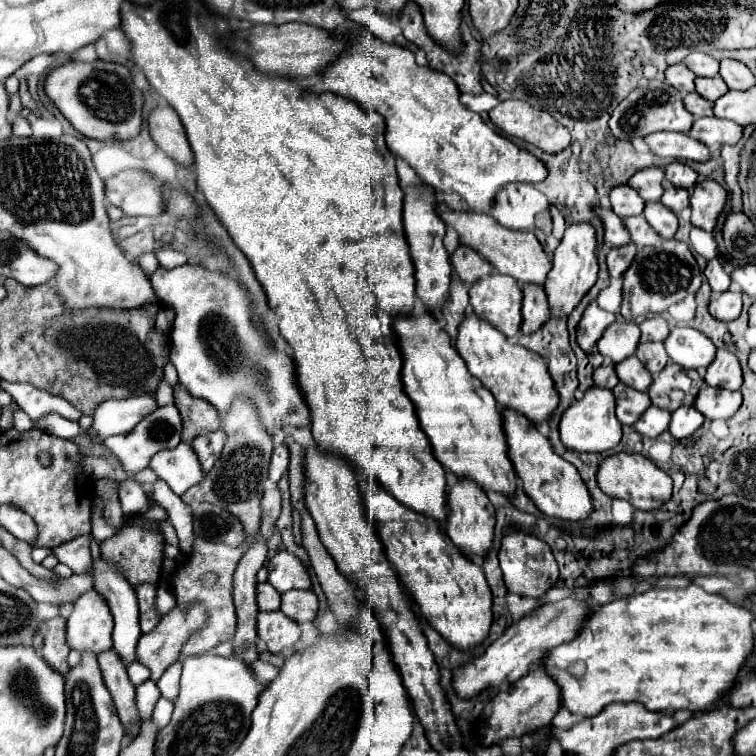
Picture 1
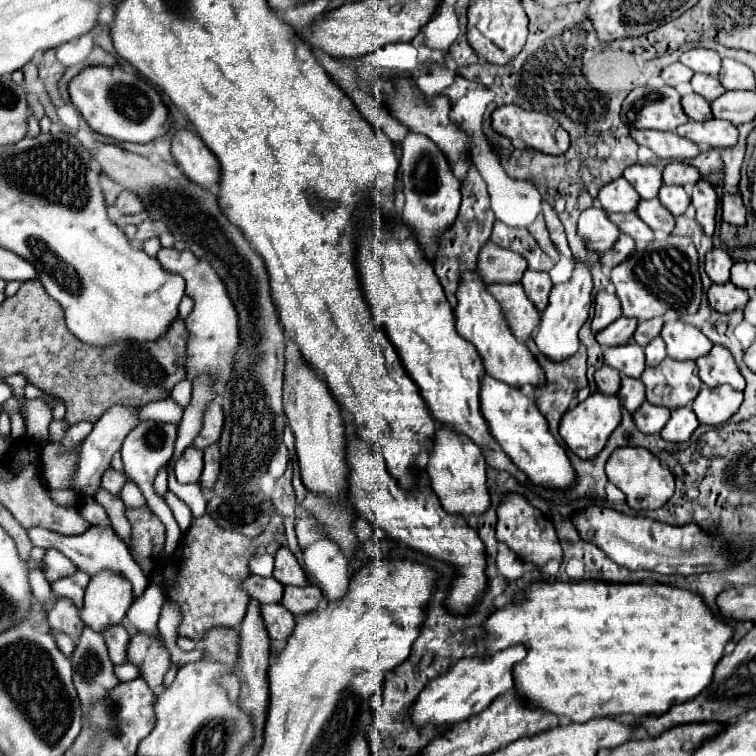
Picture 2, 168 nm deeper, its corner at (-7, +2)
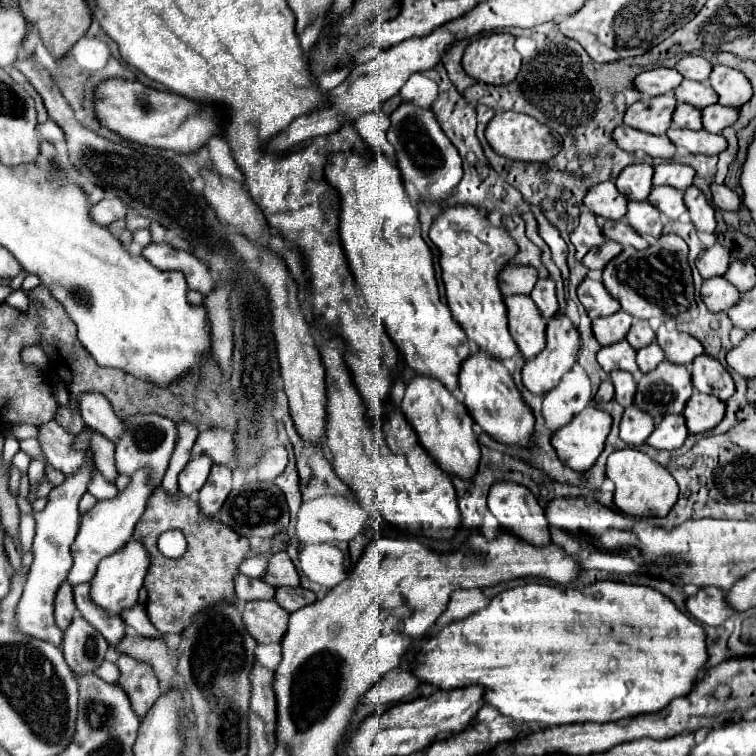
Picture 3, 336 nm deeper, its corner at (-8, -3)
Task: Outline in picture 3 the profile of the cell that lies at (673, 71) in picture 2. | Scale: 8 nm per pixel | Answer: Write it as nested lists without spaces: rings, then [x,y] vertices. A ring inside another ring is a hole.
[[[656,68],[638,74],[634,86],[646,96],[658,96],[676,90],[680,82],[682,82],[682,74],[678,74],[676,68]]]

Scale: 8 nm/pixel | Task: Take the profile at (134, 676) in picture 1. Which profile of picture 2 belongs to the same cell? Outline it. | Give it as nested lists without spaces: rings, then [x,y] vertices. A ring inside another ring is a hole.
[[[131,663],[117,665],[113,671],[115,671],[115,677],[119,681],[131,681],[131,679],[137,679],[139,677],[139,669],[135,669],[135,665],[131,665]]]

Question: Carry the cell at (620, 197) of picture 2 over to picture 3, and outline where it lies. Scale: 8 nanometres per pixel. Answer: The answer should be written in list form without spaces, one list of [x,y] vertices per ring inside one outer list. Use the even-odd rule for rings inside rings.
[[[600,182],[588,190],[584,204],[596,216],[602,216],[608,220],[620,220],[626,214],[628,198],[624,198],[624,194],[620,194],[620,190],[616,188],[614,182]]]

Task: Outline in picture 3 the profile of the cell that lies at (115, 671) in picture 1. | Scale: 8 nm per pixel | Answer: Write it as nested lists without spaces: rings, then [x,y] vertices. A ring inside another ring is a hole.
[[[90,584],[74,586],[74,602],[80,614],[106,638],[110,648],[116,648],[126,634],[126,624],[122,622],[122,618],[120,616],[110,618],[104,610],[94,606],[94,602],[90,600]]]

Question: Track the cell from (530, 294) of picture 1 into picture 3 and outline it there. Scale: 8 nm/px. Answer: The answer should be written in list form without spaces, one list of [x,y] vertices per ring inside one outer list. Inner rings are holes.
[[[540,278],[530,292],[530,298],[538,306],[544,318],[552,318],[558,312],[558,302],[556,302],[556,292],[554,292],[554,280],[552,278]]]

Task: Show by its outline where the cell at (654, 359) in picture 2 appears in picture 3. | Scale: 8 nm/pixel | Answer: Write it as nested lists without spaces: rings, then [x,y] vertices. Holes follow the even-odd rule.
[[[654,342],[652,346],[646,346],[646,348],[640,348],[638,350],[638,356],[636,356],[636,362],[640,366],[640,372],[650,372],[654,370],[660,362],[664,360],[664,352],[660,350],[660,346]]]

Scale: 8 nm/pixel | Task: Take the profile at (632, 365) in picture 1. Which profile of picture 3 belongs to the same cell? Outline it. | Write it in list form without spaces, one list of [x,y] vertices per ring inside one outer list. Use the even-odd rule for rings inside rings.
[[[618,342],[612,346],[604,346],[598,352],[598,364],[606,370],[628,370],[630,374],[638,372],[636,366],[636,350],[628,342]]]

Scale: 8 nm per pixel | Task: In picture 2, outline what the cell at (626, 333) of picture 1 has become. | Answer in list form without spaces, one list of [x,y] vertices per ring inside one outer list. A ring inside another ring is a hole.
[[[619,317],[605,329],[595,333],[595,339],[601,347],[615,347],[615,345],[625,345],[631,341],[631,335],[637,329],[637,319],[635,317]]]

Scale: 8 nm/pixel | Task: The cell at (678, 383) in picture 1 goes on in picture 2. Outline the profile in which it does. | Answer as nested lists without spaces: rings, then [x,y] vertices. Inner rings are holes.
[[[671,357],[661,361],[657,367],[647,367],[641,381],[647,387],[647,401],[667,409],[689,405],[701,389],[699,375],[695,373],[695,361],[675,361]],[[659,385],[667,385],[671,393],[657,395],[655,387]]]

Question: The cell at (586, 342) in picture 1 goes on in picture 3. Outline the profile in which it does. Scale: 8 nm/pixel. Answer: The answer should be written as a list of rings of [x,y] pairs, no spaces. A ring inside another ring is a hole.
[[[586,278],[578,286],[578,298],[592,320],[616,314],[620,310],[620,304],[608,294],[608,290],[604,290],[604,284],[598,280]]]

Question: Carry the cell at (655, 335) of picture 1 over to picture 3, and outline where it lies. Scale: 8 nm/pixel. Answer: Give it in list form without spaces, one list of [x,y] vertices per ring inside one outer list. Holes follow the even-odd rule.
[[[634,320],[632,328],[630,328],[628,334],[626,334],[626,340],[628,340],[628,344],[630,344],[634,350],[640,350],[640,348],[656,342],[656,334],[654,334],[654,330],[650,328],[648,320]]]

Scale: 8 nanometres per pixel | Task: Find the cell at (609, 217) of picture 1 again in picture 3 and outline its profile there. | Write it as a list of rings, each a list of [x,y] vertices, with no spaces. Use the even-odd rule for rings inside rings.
[[[582,210],[578,226],[570,232],[570,240],[576,246],[576,260],[582,260],[588,250],[602,246],[606,238],[600,226],[596,224],[596,214],[592,214],[590,210]]]

